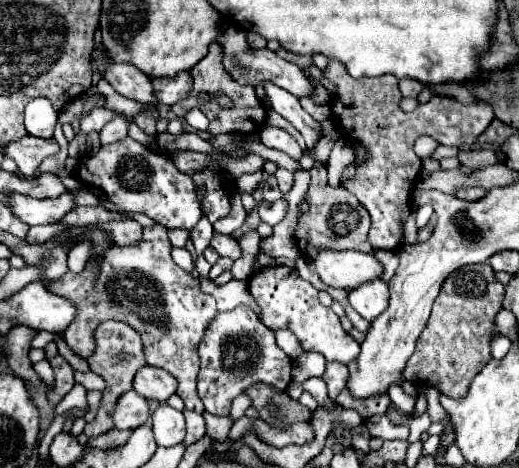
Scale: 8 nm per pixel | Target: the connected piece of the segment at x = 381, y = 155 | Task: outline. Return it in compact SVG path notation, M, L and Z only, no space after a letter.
M338 60L328 62L324 78L338 86L332 104L334 122L340 126L344 136L360 142L366 150L366 158L354 164L354 180L342 180L342 186L346 186L348 192L352 192L372 216L372 248L398 250L402 244L402 224L406 222L406 216L410 216L410 196L422 170L422 160L412 150L414 140L428 134L440 144L472 146L494 120L494 108L492 104L482 100L476 100L472 104L460 104L450 96L432 94L426 104L418 104L416 110L404 112L400 108L402 94L396 76L384 74L380 78L354 80L346 72L346 68L338 64Z

